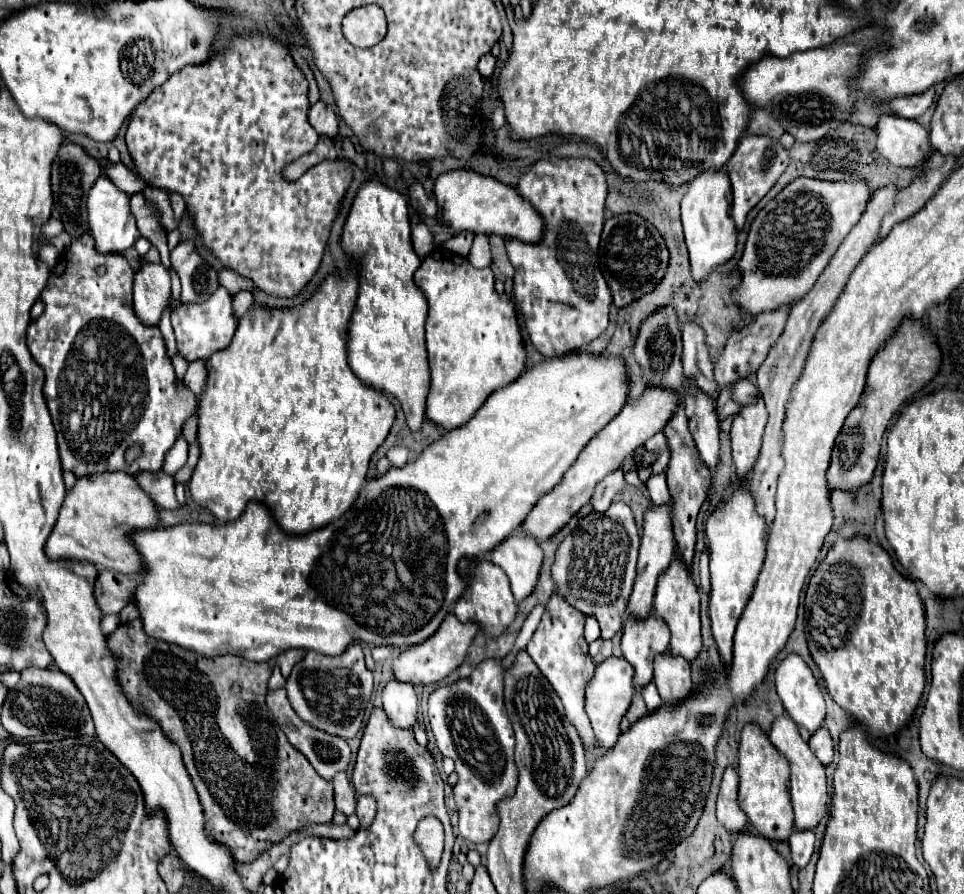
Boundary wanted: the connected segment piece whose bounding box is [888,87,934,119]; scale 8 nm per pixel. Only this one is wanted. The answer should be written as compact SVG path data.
M934 87L926 89L920 95L912 95L912 97L900 97L900 99L892 99L888 103L888 109L904 119L916 119L920 117L930 105L934 103Z

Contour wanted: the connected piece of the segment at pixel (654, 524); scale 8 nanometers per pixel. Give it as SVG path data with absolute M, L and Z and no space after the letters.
M672 501L664 505L650 503L644 511L644 525L642 525L642 541L640 541L640 557L638 557L638 577L634 581L634 591L630 595L630 603L626 609L626 615L634 617L646 617L652 609L654 589L658 577L666 571L672 557L676 555L676 537L674 537L674 525L672 525Z

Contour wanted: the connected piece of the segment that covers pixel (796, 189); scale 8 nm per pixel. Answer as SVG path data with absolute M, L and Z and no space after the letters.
M798 177L788 183L750 225L744 253L738 261L740 283L730 289L732 303L742 315L760 315L796 305L828 267L848 231L860 221L874 191L864 179L818 181Z

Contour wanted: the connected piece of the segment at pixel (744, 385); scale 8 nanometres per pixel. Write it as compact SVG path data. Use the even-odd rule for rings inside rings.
M748 379L736 381L736 383L730 385L730 397L734 401L738 401L740 405L746 405L748 401L754 401L756 393L758 393L758 387L752 381L748 381Z

